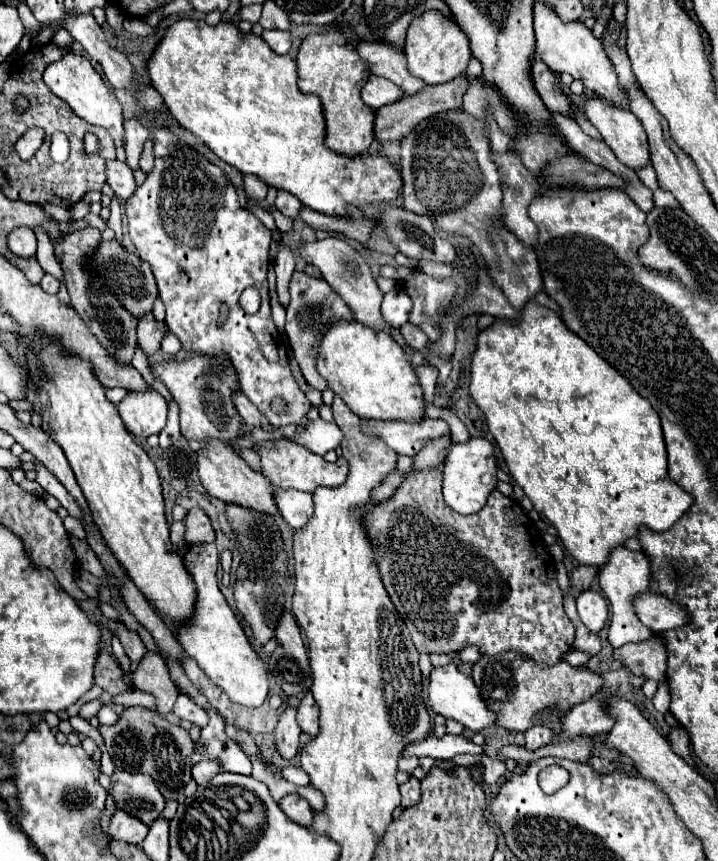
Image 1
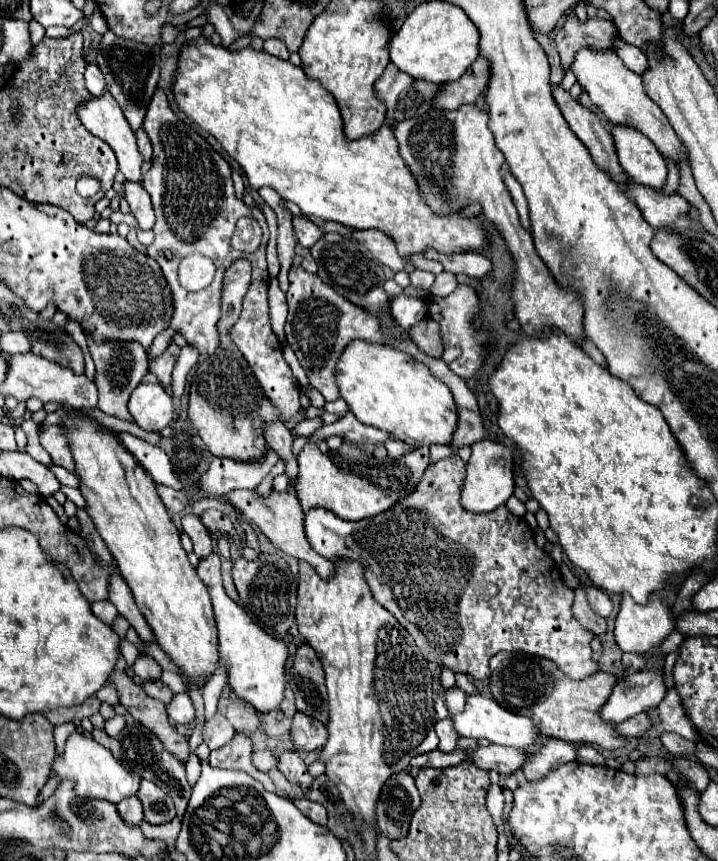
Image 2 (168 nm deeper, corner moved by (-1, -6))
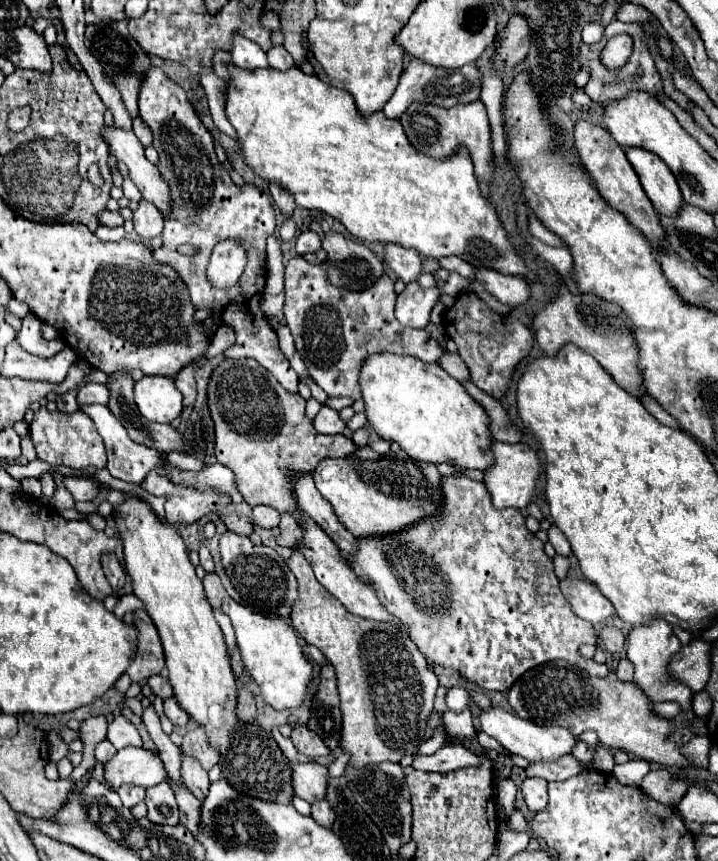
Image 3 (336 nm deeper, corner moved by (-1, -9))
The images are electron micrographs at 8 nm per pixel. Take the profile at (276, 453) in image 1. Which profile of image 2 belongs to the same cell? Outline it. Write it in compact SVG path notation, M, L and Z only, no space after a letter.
M352 444L342 446L332 456L322 454L316 446L304 446L298 454L298 478L290 482L290 488L304 512L312 506L322 506L344 520L364 520L388 510L406 494L410 494L428 464L428 446L420 446L398 460L376 460Z

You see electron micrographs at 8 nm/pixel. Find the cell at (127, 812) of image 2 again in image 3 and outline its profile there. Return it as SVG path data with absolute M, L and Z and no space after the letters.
M120 785L118 791L116 791L124 803L124 807L134 807L136 803L144 801L144 795L146 795L146 789L142 787L136 787L136 785Z

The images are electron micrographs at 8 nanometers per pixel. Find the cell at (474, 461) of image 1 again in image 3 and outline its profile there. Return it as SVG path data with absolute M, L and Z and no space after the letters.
M494 443L492 445L494 453L494 465L484 471L484 483L492 495L492 503L498 509L504 507L514 507L514 509L526 509L534 497L536 491L536 481L540 475L540 461L536 451L526 445L526 443Z

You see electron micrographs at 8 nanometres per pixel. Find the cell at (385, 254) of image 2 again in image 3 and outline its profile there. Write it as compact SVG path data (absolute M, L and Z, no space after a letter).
M386 243L384 251L386 251L388 267L404 283L416 281L420 277L420 273L422 273L422 259L420 259L420 255L414 249L406 249L406 247L400 247L396 243Z

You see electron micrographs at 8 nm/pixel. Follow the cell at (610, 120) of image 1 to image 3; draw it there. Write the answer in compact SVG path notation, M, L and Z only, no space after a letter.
M634 147L626 149L626 157L632 163L634 171L638 173L640 183L648 199L652 201L654 209L664 217L674 217L674 213L682 209L684 201L676 177L666 167L666 163L658 155Z

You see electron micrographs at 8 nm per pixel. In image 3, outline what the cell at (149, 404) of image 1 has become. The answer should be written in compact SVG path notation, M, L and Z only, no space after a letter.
M144 375L134 385L134 399L136 399L136 405L138 405L140 413L148 421L172 423L180 415L180 411L182 411L182 393L176 389L172 377L150 377L150 375Z

